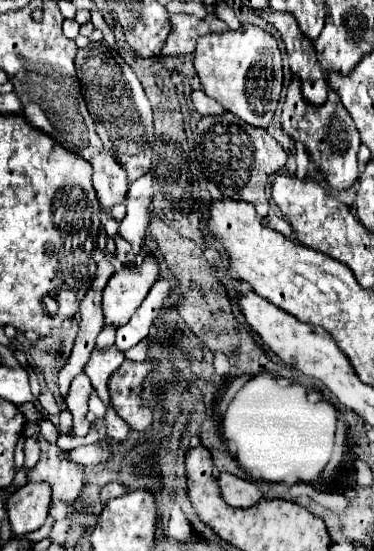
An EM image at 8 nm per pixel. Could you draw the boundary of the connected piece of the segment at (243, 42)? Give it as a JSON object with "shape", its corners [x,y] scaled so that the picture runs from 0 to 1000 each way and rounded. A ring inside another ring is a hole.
{"shape":[[[650,45],[639,56],[564,60],[532,71],[521,89],[521,129],[543,165],[602,201],[634,209],[676,230],[714,234],[746,187],[757,129],[741,74],[687,45]],[[655,158],[655,162],[650,162]]]}

